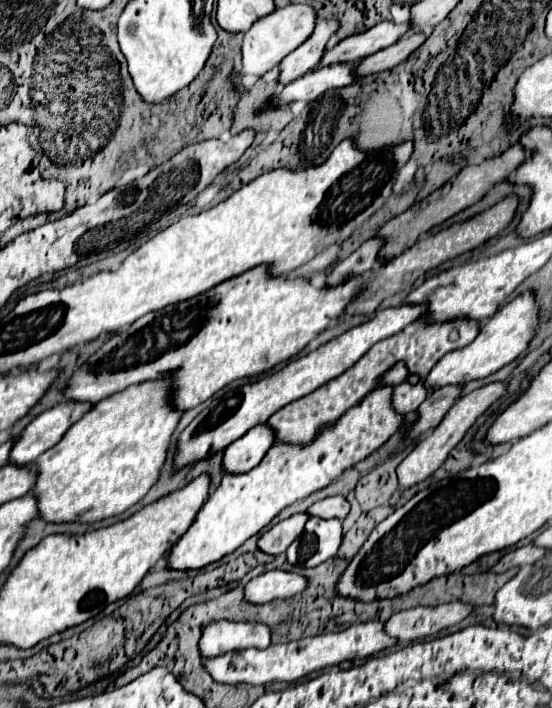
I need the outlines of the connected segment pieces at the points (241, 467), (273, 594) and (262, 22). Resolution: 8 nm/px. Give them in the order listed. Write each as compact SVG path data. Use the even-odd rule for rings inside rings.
M257 424L245 436L241 436L239 440L231 442L225 448L223 456L225 472L239 474L247 472L249 468L255 468L263 460L267 450L273 446L273 442L275 442L275 430L269 424Z
M271 570L253 578L245 586L245 598L253 604L265 604L277 598L281 600L291 598L303 592L307 586L309 586L309 578L301 574L285 572L285 570Z
M289 4L259 18L243 36L243 60L239 76L247 74L263 76L271 68L275 68L279 60L283 60L283 56L295 50L295 46L299 46L313 32L313 26L315 26L315 10L305 4Z

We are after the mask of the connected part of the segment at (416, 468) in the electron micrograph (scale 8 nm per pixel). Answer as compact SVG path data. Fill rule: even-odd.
M507 380L491 382L491 384L483 386L483 388L477 388L477 390L469 392L467 396L463 396L463 398L451 408L451 412L447 412L447 416L443 418L443 422L441 422L425 440L421 440L421 442L413 448L413 452L397 466L399 486L405 490L405 488L411 488L411 486L423 482L425 478L429 478L429 476L445 462L445 458L449 456L449 452L463 440L463 436L465 436L467 430L475 424L475 420L477 420L497 398L501 398L501 396L507 392L507 384L509 384Z

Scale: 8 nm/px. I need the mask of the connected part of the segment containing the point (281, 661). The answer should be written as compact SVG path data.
M371 620L365 624L353 624L347 630L333 632L333 634L319 634L309 636L301 640L293 640L287 644L271 644L265 650L259 648L247 648L239 652L225 652L215 658L201 658L203 668L213 676L215 682L223 684L253 684L253 686L265 686L271 682L295 682L303 676L309 676L311 672L323 670L327 666L341 664L343 660L353 658L367 658L383 648L393 646L395 640L389 638L383 632L383 622Z

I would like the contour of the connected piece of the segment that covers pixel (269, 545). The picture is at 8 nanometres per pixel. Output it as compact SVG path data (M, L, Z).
M293 514L287 520L281 520L277 526L273 526L271 530L267 530L261 538L259 538L259 548L267 554L281 554L289 548L289 544L303 532L305 522L309 520L309 514Z

